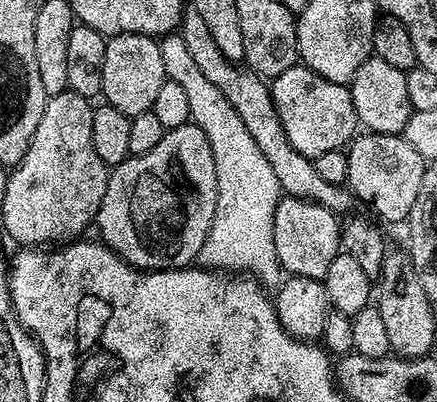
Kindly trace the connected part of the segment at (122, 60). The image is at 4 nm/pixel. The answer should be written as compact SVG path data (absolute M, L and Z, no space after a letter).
M112 34L107 38L105 48L105 68L103 69L103 89L101 91L106 105L117 108L127 118L135 118L141 112L150 110L153 100L157 100L157 92L161 84L168 81L165 72L165 60L161 60L159 42L149 34Z

